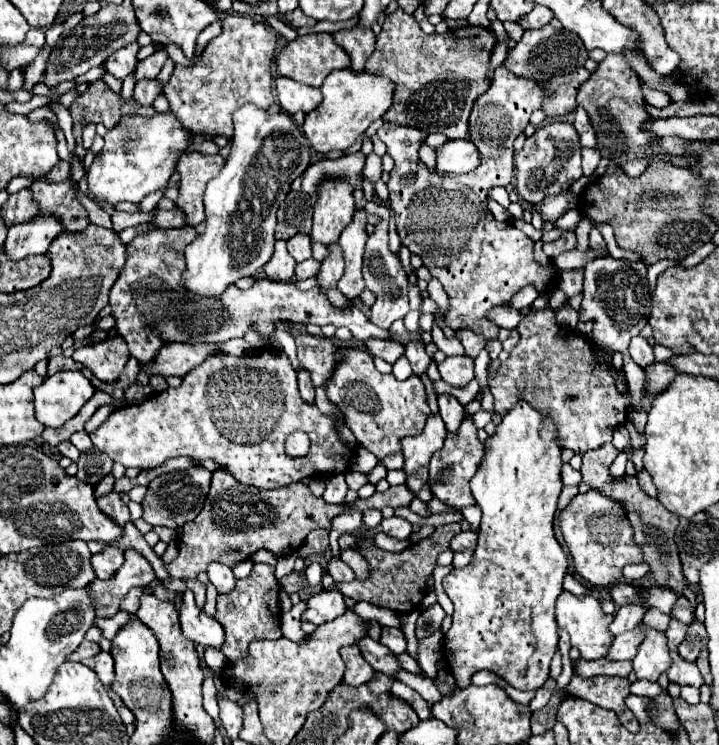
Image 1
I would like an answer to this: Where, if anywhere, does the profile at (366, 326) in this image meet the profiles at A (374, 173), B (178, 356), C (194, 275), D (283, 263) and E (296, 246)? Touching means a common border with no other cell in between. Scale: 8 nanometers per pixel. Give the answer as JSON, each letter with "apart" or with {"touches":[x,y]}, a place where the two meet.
{"A":"apart","B":{"touches":[179,342]},"C":{"touches":[184,264]},"D":{"touches":[279,280]},"E":"apart"}

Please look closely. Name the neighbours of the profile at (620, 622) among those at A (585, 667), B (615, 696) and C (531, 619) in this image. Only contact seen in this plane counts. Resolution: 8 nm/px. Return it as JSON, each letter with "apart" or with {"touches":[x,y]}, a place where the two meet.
{"A":"apart","B":"apart","C":"apart"}

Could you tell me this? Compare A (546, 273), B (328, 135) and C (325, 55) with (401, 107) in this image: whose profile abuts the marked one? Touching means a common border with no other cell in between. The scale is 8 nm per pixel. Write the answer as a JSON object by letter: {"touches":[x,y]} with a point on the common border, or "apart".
{"A":{"touches":[473,105]},"B":{"touches":[392,92]},"C":"apart"}

